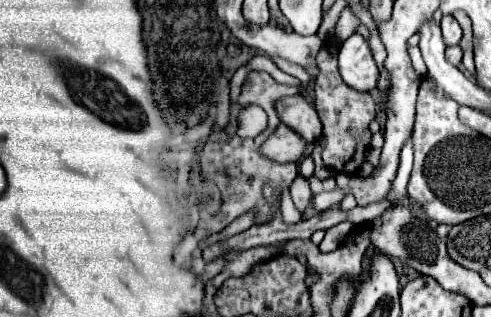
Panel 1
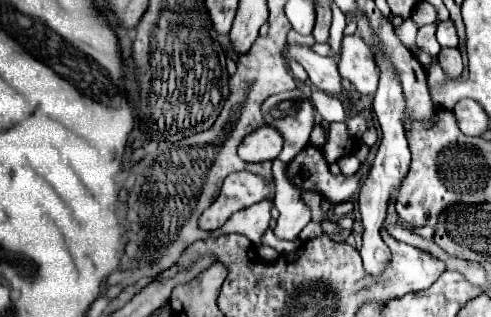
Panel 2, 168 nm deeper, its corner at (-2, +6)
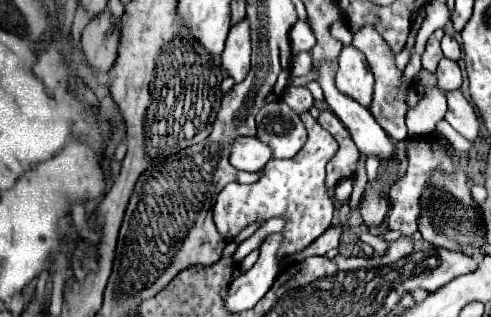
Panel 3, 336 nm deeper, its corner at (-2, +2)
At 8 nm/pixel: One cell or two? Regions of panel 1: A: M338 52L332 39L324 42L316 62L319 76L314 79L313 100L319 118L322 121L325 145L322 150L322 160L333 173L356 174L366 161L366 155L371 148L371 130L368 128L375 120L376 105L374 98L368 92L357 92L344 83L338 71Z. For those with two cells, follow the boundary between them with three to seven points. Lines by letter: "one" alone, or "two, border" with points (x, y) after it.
A: one

